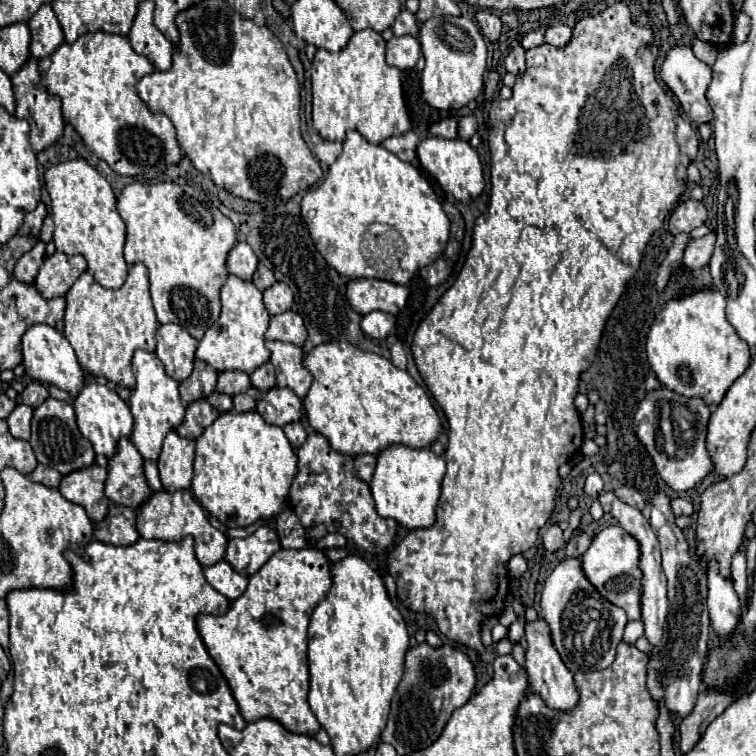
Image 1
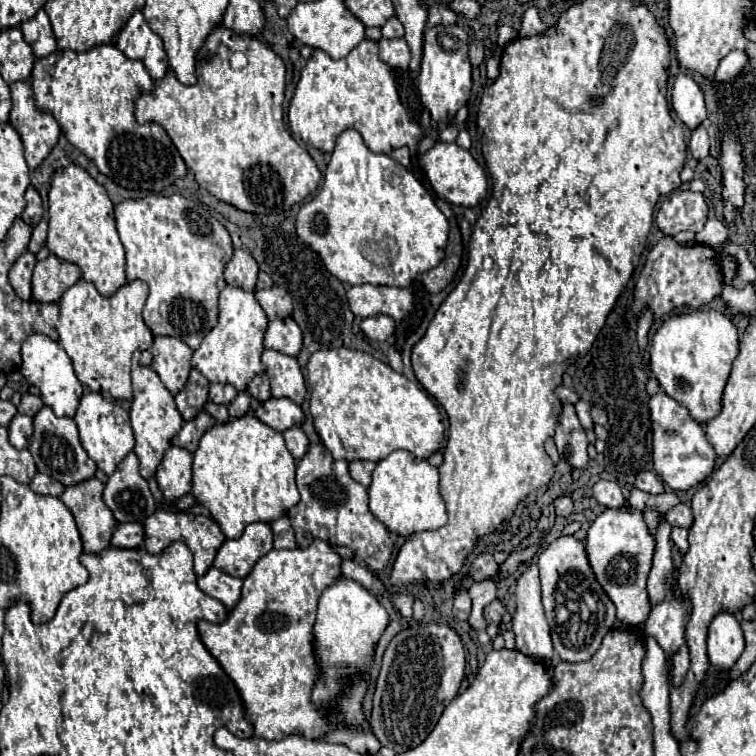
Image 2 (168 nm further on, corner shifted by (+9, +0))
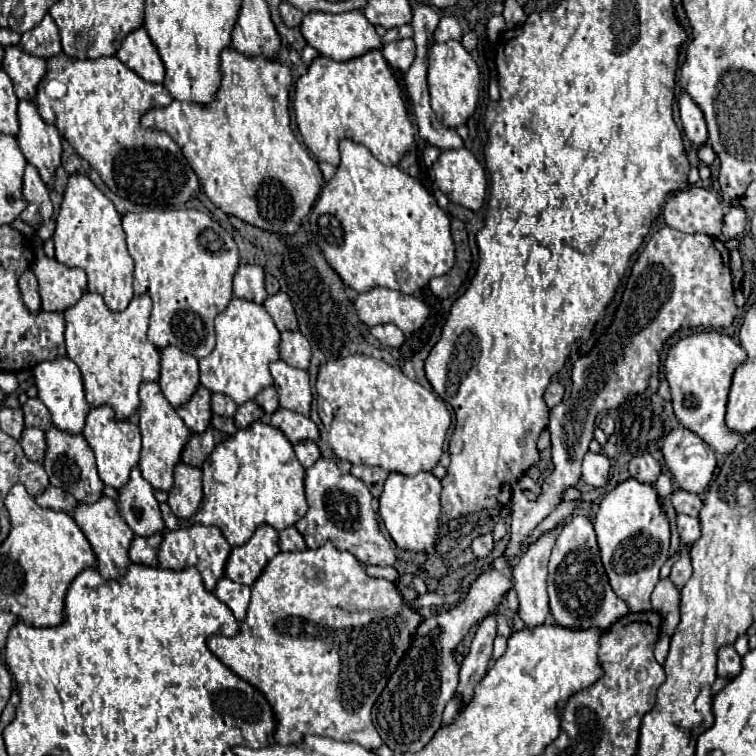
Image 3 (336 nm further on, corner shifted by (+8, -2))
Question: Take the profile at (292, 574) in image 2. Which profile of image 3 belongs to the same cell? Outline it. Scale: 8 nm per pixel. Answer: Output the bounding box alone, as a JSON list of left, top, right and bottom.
[208,541,422,751]

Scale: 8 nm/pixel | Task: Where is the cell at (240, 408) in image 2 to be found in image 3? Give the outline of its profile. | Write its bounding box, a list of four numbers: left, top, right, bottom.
[234,401,264,429]

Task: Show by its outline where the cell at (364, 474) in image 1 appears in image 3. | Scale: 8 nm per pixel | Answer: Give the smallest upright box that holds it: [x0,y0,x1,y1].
[350,465,388,497]

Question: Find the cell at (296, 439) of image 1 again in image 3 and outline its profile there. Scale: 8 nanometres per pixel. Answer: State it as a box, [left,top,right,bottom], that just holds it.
[294,441,320,467]

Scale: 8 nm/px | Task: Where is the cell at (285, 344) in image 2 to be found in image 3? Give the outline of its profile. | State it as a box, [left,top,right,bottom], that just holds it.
[280,331,310,369]

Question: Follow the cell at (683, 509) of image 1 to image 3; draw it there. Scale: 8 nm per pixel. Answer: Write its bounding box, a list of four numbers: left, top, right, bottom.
[676,515,700,545]

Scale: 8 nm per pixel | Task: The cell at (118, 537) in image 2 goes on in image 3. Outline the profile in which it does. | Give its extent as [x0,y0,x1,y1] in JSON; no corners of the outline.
[130,533,162,565]

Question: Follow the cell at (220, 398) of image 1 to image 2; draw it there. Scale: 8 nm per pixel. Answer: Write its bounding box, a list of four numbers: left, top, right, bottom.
[205,403,229,423]

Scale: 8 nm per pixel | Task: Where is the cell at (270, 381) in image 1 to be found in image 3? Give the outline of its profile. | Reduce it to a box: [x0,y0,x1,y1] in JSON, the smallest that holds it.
[256,385,278,415]

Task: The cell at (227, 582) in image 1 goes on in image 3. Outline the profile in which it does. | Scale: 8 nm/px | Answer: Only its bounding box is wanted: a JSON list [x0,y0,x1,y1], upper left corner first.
[214,577,250,621]

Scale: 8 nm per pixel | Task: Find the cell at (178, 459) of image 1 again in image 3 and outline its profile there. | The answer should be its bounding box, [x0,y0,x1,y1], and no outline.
[168,461,200,519]

